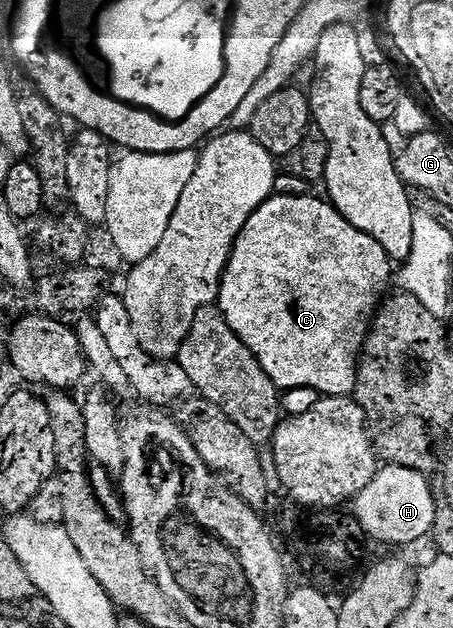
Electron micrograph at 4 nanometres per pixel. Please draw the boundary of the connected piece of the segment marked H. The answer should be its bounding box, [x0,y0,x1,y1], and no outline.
[352,464,436,545]

